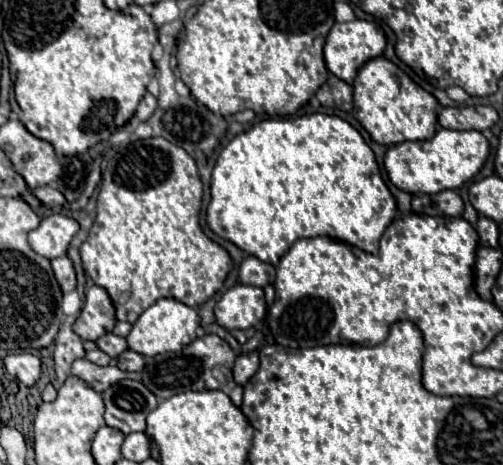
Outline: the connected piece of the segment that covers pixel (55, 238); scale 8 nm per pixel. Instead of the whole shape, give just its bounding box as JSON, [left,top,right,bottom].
[29,213,79,259]

